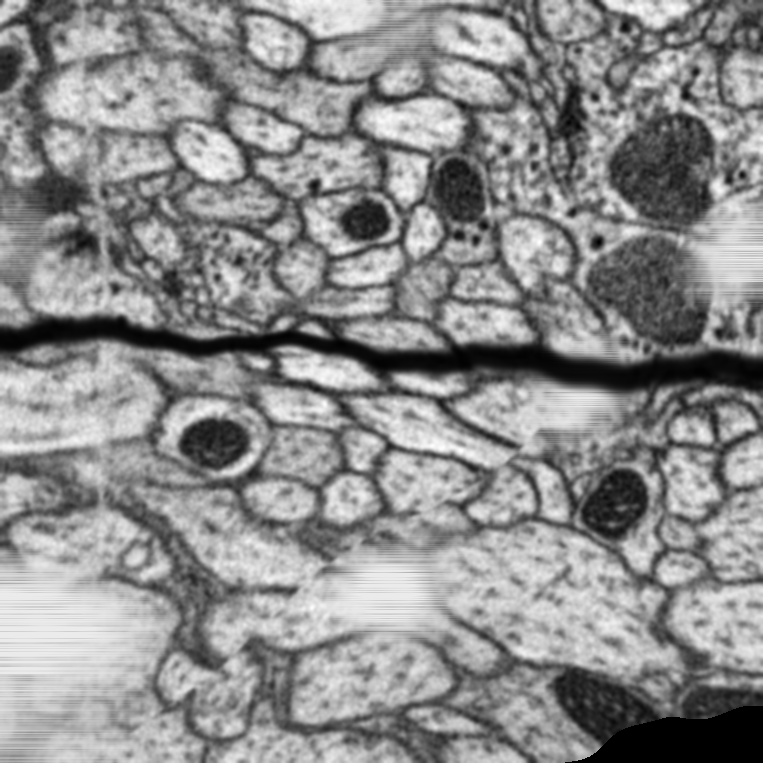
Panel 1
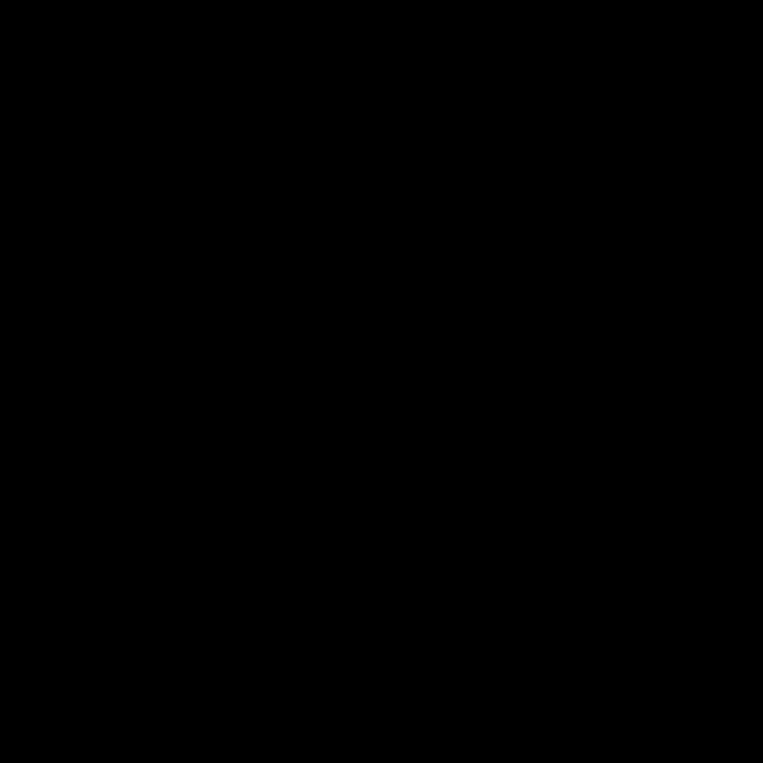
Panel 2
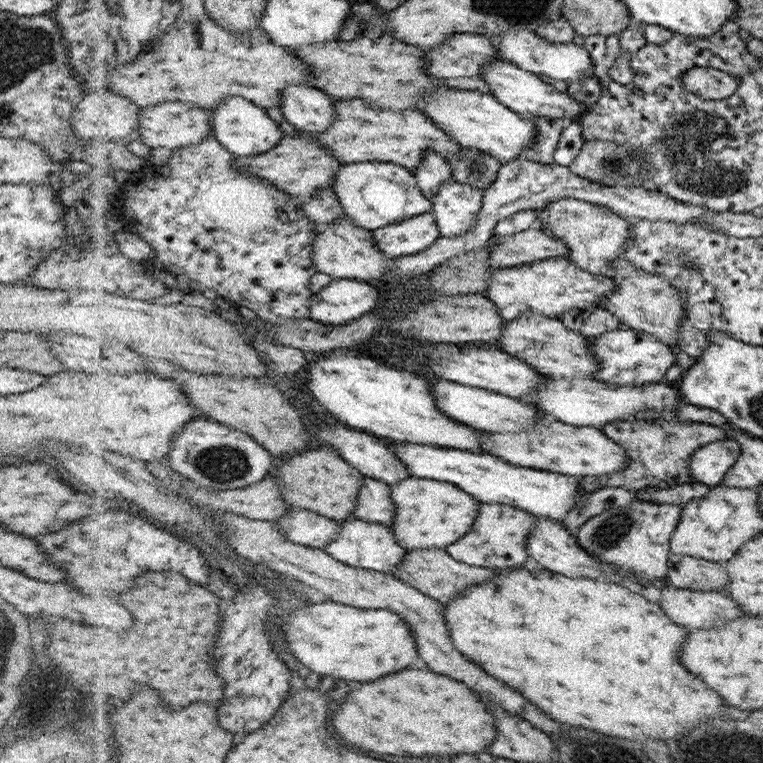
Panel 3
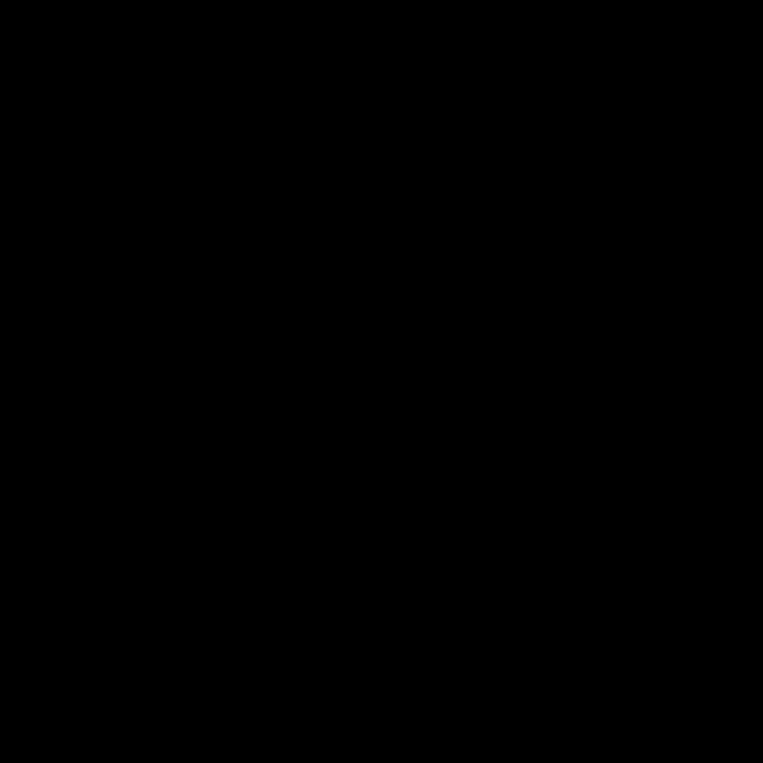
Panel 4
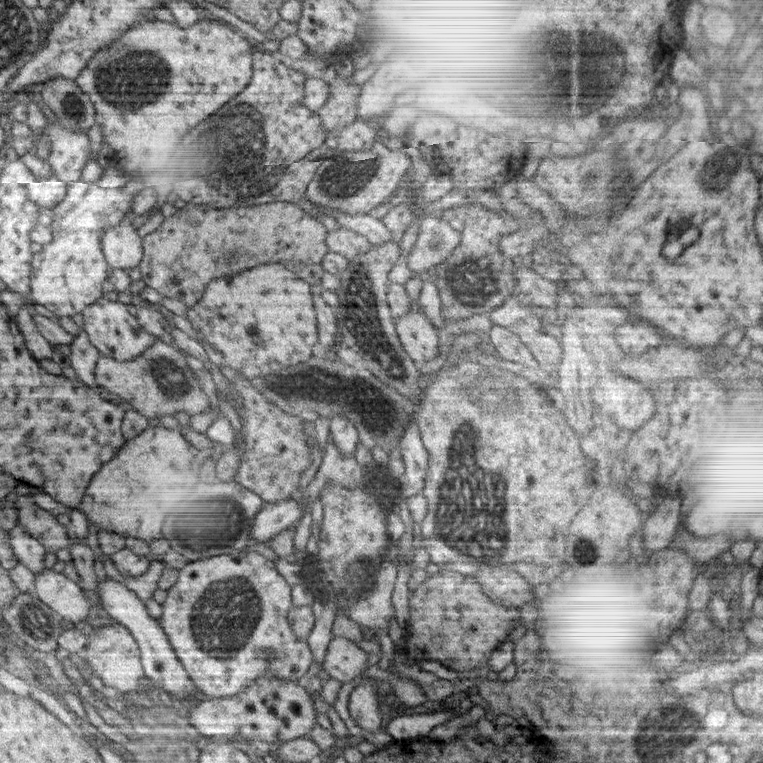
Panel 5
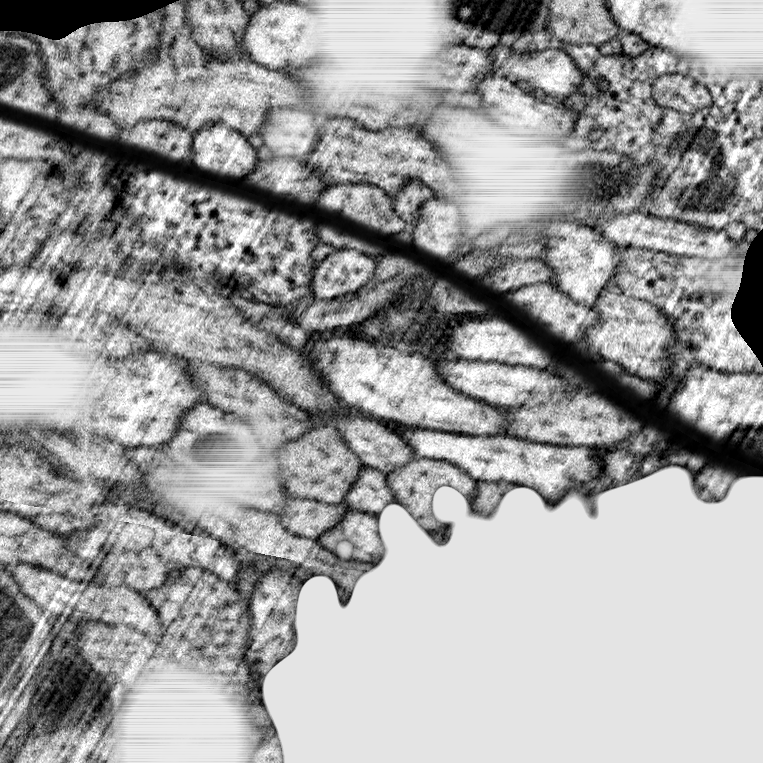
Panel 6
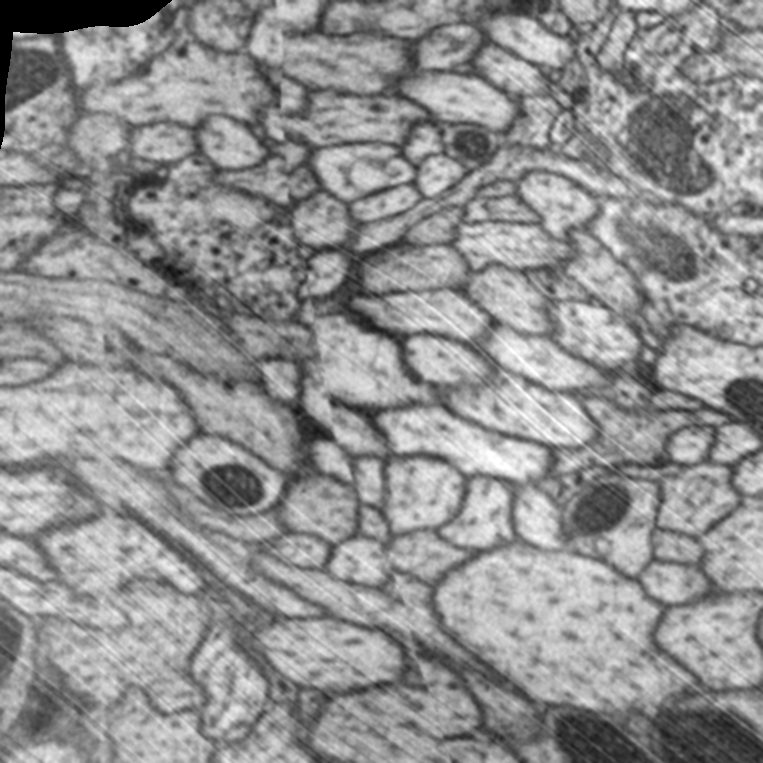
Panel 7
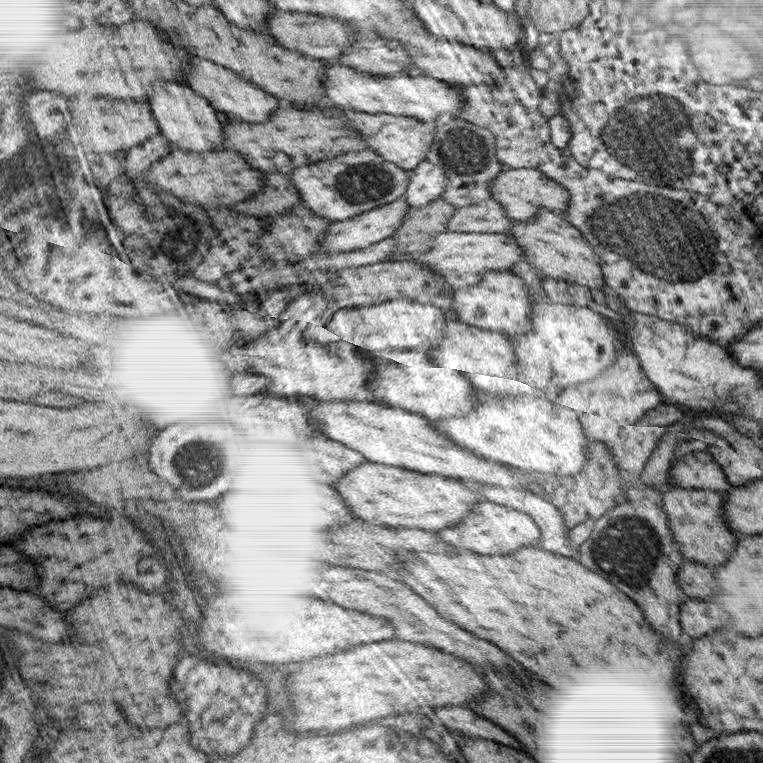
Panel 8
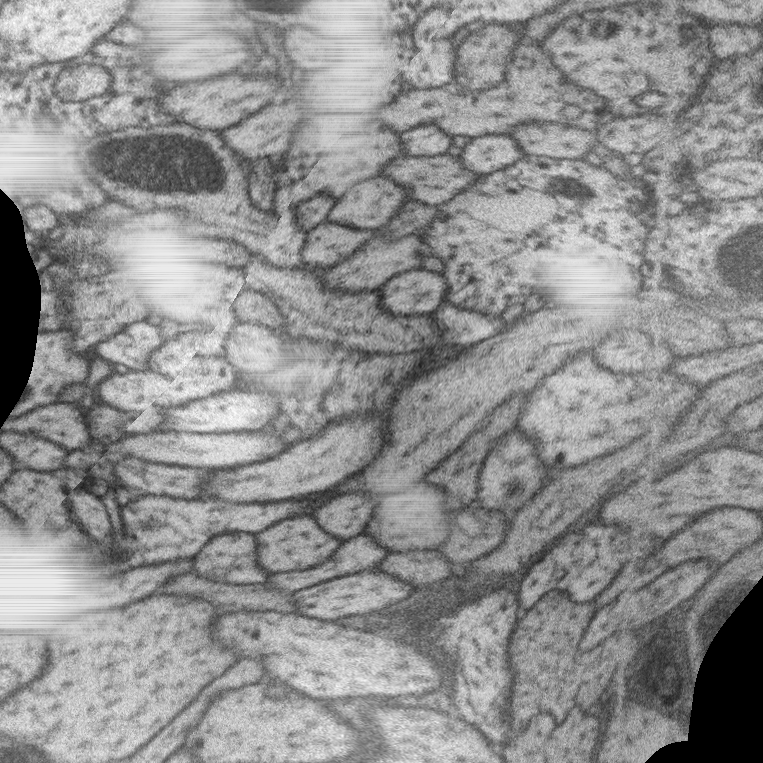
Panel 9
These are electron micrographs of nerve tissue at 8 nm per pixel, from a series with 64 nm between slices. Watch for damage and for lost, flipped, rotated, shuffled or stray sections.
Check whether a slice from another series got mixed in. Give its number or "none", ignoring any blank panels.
5

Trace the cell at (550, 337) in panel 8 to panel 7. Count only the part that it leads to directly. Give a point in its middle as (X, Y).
(596, 335)

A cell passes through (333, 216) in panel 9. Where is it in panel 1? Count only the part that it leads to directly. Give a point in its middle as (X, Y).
(347, 222)

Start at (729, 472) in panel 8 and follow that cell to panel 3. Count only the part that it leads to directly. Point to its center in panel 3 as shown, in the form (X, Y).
(759, 460)

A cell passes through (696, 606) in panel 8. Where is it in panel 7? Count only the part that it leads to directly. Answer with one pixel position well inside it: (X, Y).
(672, 583)

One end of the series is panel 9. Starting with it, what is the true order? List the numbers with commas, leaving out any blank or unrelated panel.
9, 6, 3, 7, 1, 8

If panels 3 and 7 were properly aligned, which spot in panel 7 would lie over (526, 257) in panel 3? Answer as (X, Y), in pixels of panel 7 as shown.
(507, 218)

